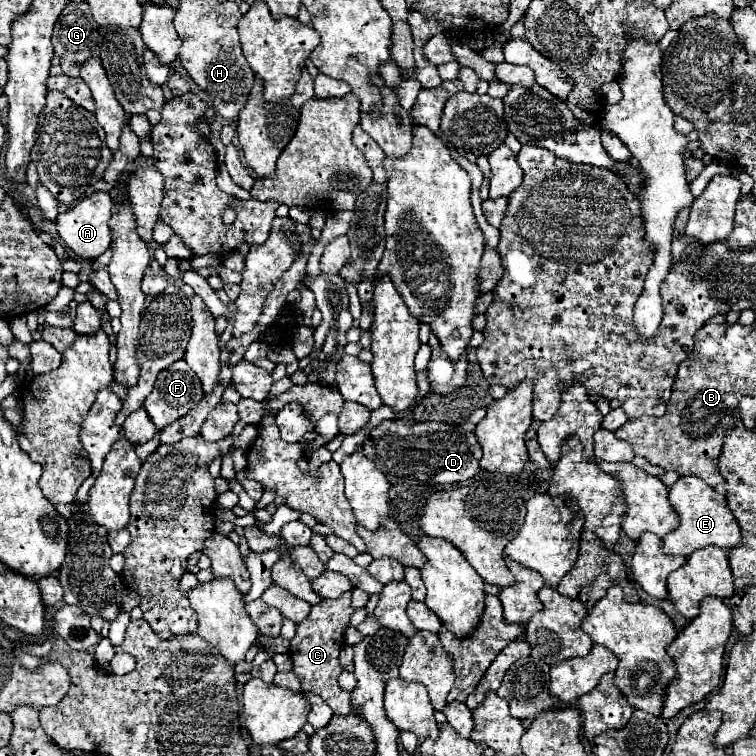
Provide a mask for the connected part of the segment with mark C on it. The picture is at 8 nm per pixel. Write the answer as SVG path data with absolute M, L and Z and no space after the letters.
M350 592L336 600L322 600L320 604L312 606L310 614L296 626L296 636L292 638L290 646L290 658L292 658L292 670L298 674L302 682L302 692L318 694L328 706L334 710L336 716L346 716L352 710L352 692L342 690L338 686L338 676L342 672L342 666L338 664L340 650L344 648L344 628L350 622L350 616L354 614L354 608L350 604Z

